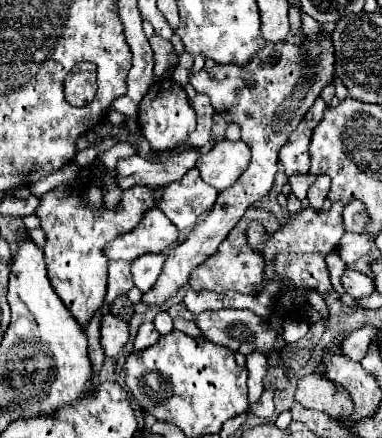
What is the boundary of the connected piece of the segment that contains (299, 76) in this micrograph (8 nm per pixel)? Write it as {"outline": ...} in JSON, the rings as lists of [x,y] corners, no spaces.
{"outline":[[[323,32],[323,38],[321,38],[319,44],[307,42],[307,54],[305,54],[303,46],[291,46],[287,42],[277,42],[277,44],[267,42],[267,46],[259,54],[255,54],[255,58],[247,66],[215,64],[209,72],[201,70],[199,74],[191,74],[191,84],[195,86],[195,90],[199,94],[207,94],[211,104],[215,106],[215,110],[219,114],[225,114],[227,122],[237,122],[241,126],[241,140],[251,146],[253,158],[249,162],[249,168],[241,174],[241,178],[229,190],[219,192],[213,210],[205,218],[201,218],[201,222],[195,224],[195,228],[191,230],[187,240],[169,250],[165,266],[163,266],[163,272],[161,272],[161,278],[155,282],[153,290],[143,294],[143,302],[147,302],[147,304],[163,304],[165,300],[169,300],[177,292],[177,288],[183,286],[189,280],[189,274],[193,272],[193,268],[197,268],[201,262],[205,262],[205,258],[209,258],[219,248],[219,244],[225,240],[229,230],[239,222],[239,218],[245,214],[245,210],[253,202],[261,200],[271,190],[273,178],[277,174],[277,154],[279,154],[281,146],[289,140],[289,134],[299,126],[301,118],[311,108],[315,98],[321,94],[325,84],[333,80],[333,76],[335,76],[333,74],[333,62],[335,62],[335,58],[333,58],[331,38],[329,38],[329,34]]]}

